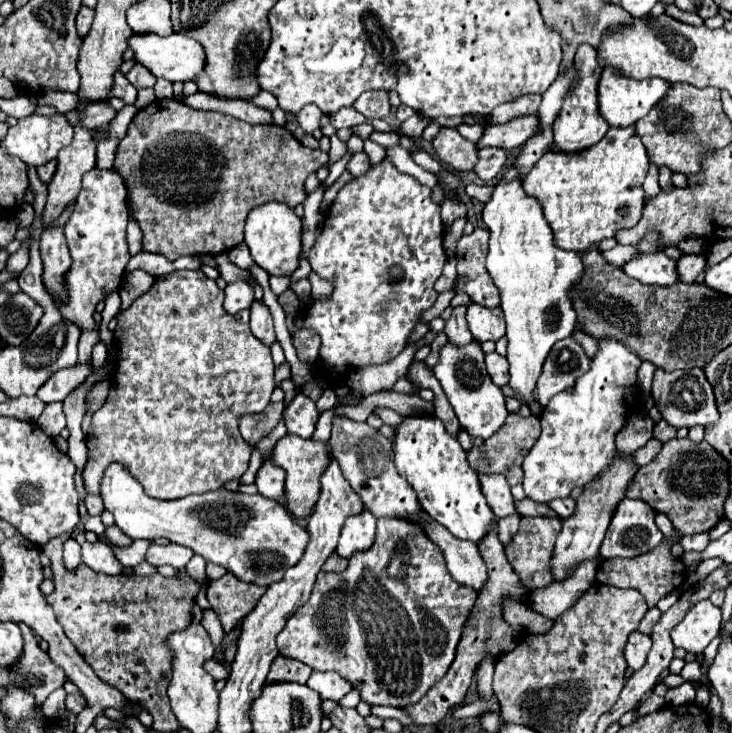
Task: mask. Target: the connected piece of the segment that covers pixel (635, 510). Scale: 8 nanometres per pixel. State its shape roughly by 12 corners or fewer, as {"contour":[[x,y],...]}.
{"contour":[[623,498],[601,558],[635,558],[663,540],[655,512]]}

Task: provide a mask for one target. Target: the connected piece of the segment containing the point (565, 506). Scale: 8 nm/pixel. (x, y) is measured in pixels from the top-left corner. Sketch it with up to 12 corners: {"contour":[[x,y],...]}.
{"contour":[[573,498],[551,500],[549,506],[557,516],[569,518],[575,512]]}

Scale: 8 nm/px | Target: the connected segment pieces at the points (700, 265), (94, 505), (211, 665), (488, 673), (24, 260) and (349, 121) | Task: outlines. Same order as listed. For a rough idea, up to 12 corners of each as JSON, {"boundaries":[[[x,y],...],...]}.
{"boundaries":[[[685,254],[677,262],[681,282],[693,284],[705,270],[705,254]],[[87,494],[85,504],[91,516],[101,516],[105,510],[99,496]],[[213,658],[203,664],[215,680],[225,680],[227,670]],[[491,656],[481,660],[477,670],[477,690],[481,698],[491,690],[493,666]],[[31,238],[23,242],[17,254],[11,254],[7,270],[25,270],[29,264],[29,244]],[[354,107],[331,116],[331,126],[357,126],[367,122]]]}

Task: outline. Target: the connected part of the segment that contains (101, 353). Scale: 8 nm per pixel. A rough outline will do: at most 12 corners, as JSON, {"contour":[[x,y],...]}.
{"contour":[[99,340],[93,346],[93,372],[107,358],[107,346]]}

